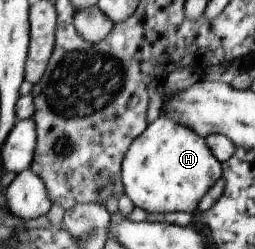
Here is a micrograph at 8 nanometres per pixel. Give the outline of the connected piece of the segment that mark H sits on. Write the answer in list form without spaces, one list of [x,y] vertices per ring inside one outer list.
[[[161,111],[157,118],[129,144],[120,163],[124,194],[134,207],[146,213],[187,212],[195,214],[198,201],[220,178],[221,165],[205,140]]]

